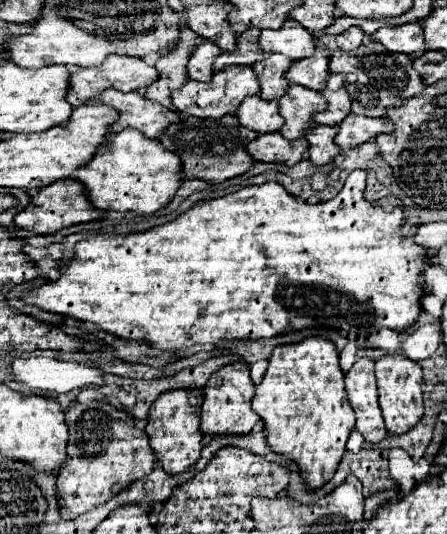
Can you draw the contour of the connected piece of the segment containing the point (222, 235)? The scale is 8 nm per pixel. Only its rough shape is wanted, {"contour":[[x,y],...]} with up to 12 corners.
{"contour":[[246,186],[22,302],[180,350],[406,330],[402,204]]}

